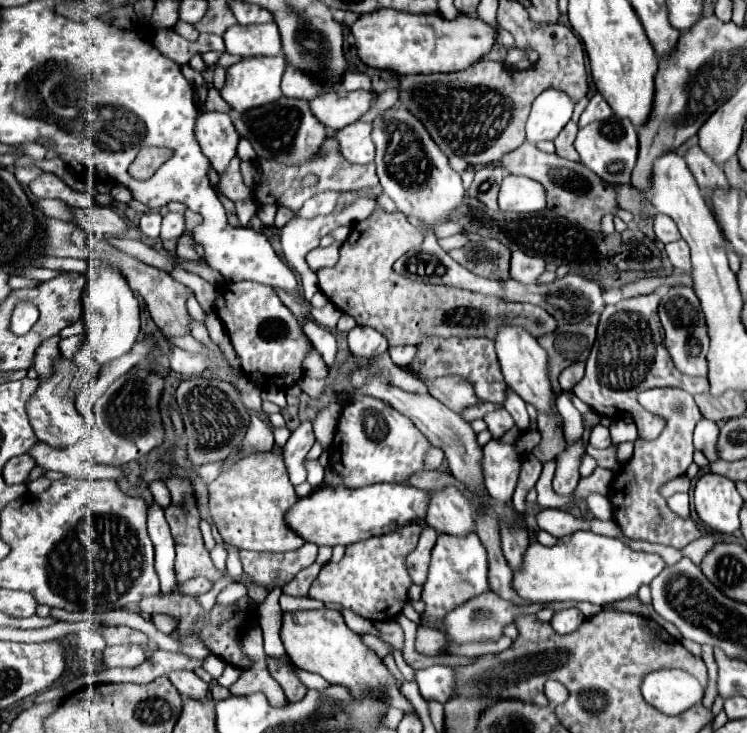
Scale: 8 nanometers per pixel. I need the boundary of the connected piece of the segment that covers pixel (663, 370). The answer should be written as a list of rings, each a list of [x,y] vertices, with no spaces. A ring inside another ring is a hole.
[[[657,293],[631,297],[619,301],[617,305],[605,307],[601,313],[595,345],[587,359],[585,377],[573,387],[573,393],[599,415],[609,419],[631,417],[637,425],[639,435],[645,439],[655,439],[663,431],[665,419],[647,413],[639,405],[637,395],[641,391],[651,387],[679,387],[691,395],[709,391],[709,381],[705,377],[687,377],[671,365],[671,357],[661,335],[657,307]]]

